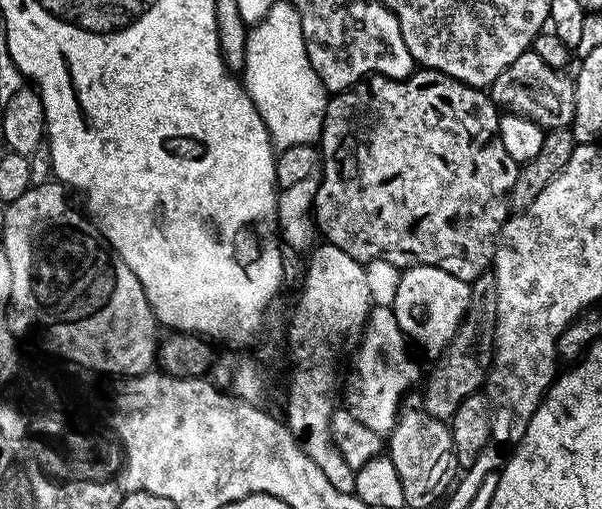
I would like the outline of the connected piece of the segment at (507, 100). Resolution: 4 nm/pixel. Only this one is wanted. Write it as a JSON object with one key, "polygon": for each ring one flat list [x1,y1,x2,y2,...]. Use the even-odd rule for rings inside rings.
{"polygon":[[528,51,509,65,489,86,488,96,499,110,517,113,519,117,532,119,543,131,565,129,573,123,574,84,565,72,548,67,540,55]]}

